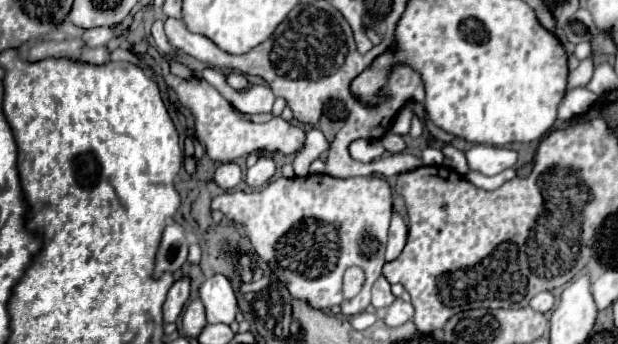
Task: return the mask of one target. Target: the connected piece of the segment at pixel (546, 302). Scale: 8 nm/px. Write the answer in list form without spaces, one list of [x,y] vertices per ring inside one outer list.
[[[549,291],[539,293],[539,295],[535,295],[535,297],[531,299],[531,307],[533,307],[535,311],[539,311],[539,313],[547,313],[547,311],[551,311],[553,305],[555,305],[555,299],[553,299],[553,295],[551,295]]]

